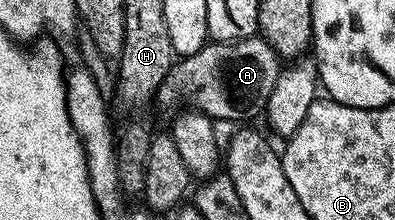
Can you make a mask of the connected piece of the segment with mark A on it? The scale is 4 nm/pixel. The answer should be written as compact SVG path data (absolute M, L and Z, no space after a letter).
M259 34L252 35L249 39L235 39L229 43L209 41L204 44L198 53L177 58L172 68L166 73L161 87L157 89L155 102L160 102L164 107L179 108L183 99L189 99L191 106L197 111L209 115L213 121L236 119L252 119L255 115L265 114L270 93L274 89L274 81L278 81L282 70L282 60L276 51Z

